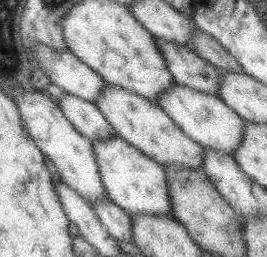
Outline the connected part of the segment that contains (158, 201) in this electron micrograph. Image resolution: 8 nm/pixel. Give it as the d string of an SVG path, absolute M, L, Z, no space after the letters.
M117 134L108 139L98 139L92 145L100 170L100 180L110 200L131 217L171 216L172 202L168 194L165 166L156 163Z

